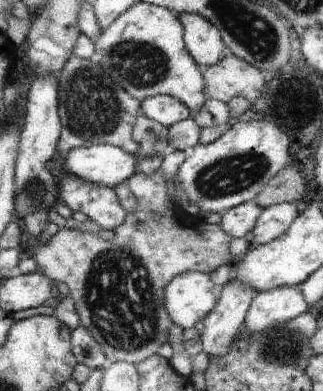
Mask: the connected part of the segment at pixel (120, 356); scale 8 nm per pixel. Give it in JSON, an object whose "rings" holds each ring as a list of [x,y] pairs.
{"rings":[[[157,169],[152,175],[145,176],[142,174],[134,173],[128,180],[124,182],[127,190],[135,197],[136,207],[133,212],[126,213],[125,220],[118,227],[109,230],[100,230],[98,233],[85,233],[78,232],[75,229],[62,228],[59,229],[52,237],[50,242],[38,245],[38,237],[33,235],[28,235],[26,240],[25,250],[31,249],[32,257],[34,262],[37,264],[37,270],[48,276],[51,280],[56,282],[65,283],[69,289],[68,297],[72,300],[74,304],[75,312],[78,316],[78,321],[80,327],[85,329],[85,332],[99,345],[101,352],[107,359],[107,363],[113,364],[114,362],[130,362],[135,365],[140,363],[143,359],[156,354],[156,349],[159,345],[163,345],[167,342],[167,329],[173,324],[169,317],[164,311],[164,306],[162,305],[162,290],[163,287],[177,275],[185,274],[188,272],[200,272],[203,274],[208,274],[217,267],[229,264],[233,261],[228,251],[228,243],[230,238],[219,229],[218,225],[209,225],[202,221],[200,218],[195,216],[190,216],[186,214],[178,204],[171,203],[168,201],[166,196],[166,189],[164,184],[164,179],[161,175],[160,169]]]}

